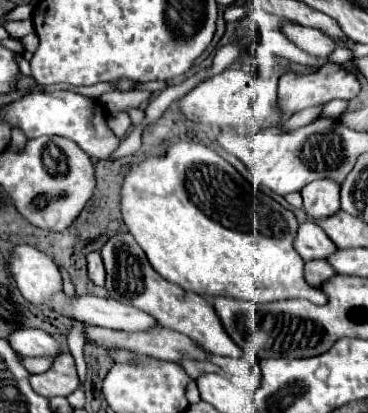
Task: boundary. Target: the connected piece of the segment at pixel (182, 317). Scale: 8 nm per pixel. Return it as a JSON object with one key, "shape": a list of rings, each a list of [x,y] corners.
{"shape":[[[128,231],[116,233],[114,237],[110,237],[110,241],[106,241],[100,253],[106,267],[106,291],[110,293],[112,299],[150,313],[162,327],[188,335],[212,355],[228,355],[228,357],[242,355],[242,349],[238,349],[238,345],[234,345],[226,329],[222,329],[222,323],[218,321],[218,313],[214,313],[214,307],[204,297],[196,293],[186,293],[178,285],[164,281],[164,277],[160,277],[152,269],[148,257],[144,255],[142,247],[134,241],[132,233]]]}

